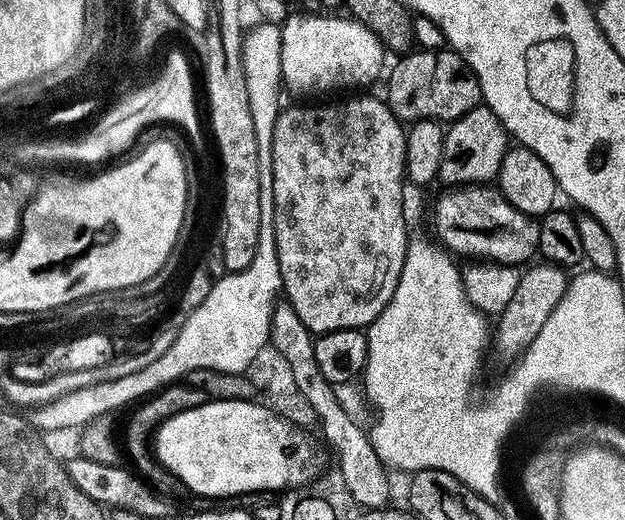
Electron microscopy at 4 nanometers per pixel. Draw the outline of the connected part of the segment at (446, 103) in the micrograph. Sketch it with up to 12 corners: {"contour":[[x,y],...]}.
{"contour":[[416,50],[388,80],[397,119],[448,124],[481,105],[459,53]]}

